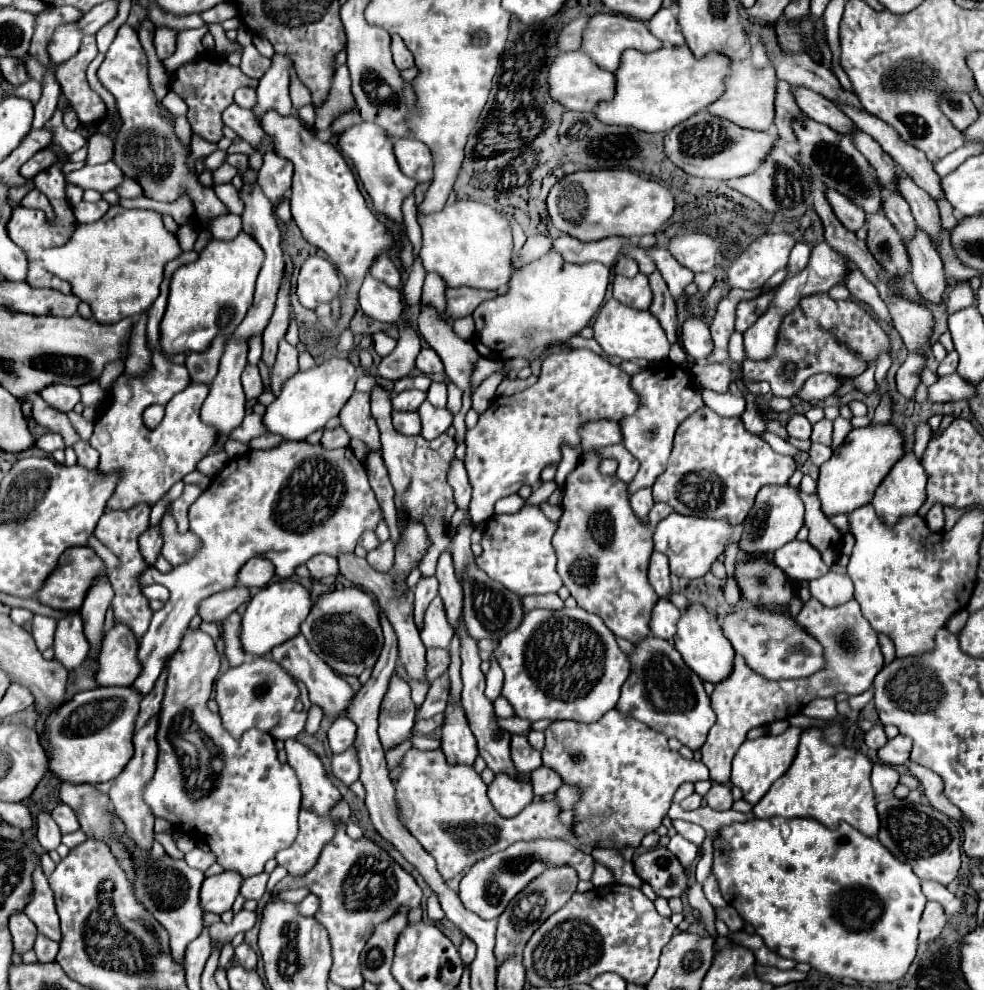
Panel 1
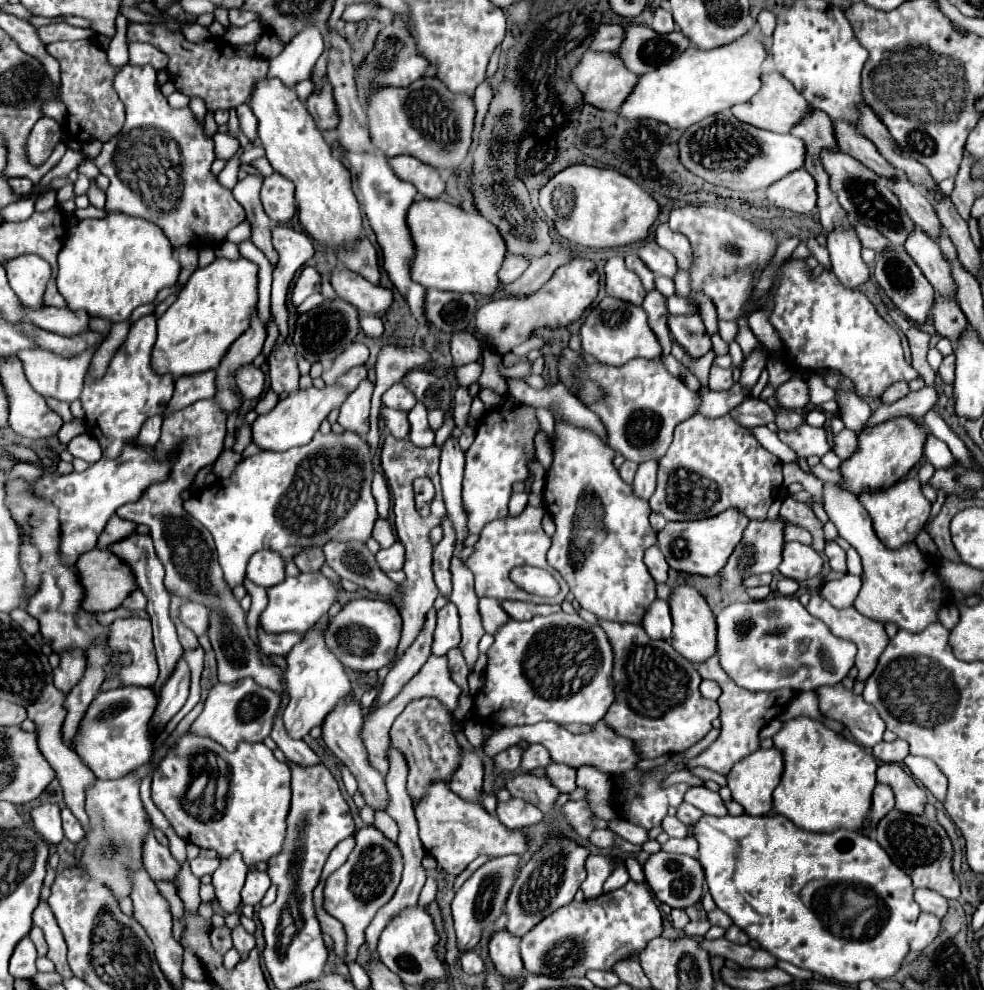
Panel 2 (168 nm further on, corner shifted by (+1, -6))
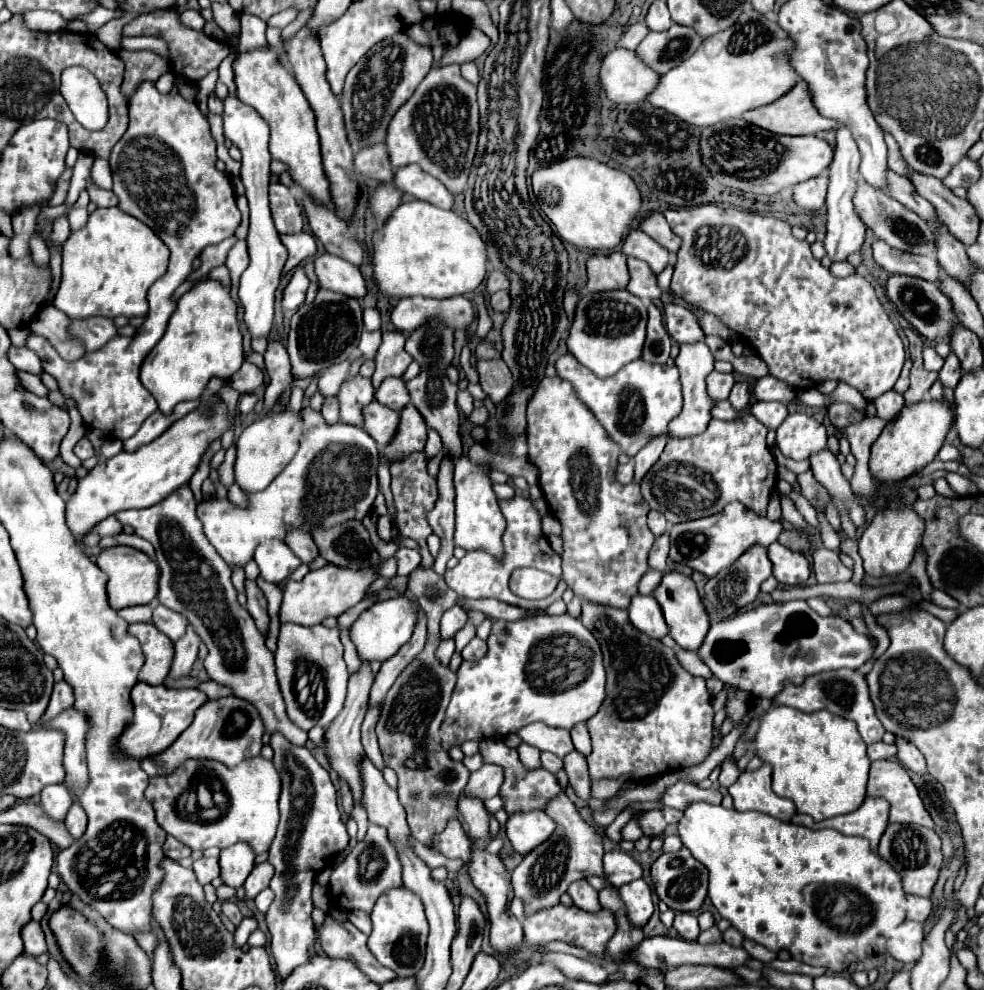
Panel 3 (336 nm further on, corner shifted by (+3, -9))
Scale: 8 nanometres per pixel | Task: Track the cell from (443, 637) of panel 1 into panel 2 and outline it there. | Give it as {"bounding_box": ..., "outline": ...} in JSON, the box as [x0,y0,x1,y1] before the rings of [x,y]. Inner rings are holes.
{"bounding_box":[432,602,460,656],"outline":[[[452,602],[438,610],[438,622],[432,642],[432,656],[446,656],[448,650],[460,644],[460,626],[458,626],[458,610]]]}

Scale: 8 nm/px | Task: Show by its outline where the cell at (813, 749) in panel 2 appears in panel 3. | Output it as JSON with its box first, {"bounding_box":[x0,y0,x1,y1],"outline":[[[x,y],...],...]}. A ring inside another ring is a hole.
{"bounding_box":[754,707,870,821],"outline":[[[772,707],[760,717],[754,755],[772,765],[774,793],[792,799],[798,813],[806,813],[814,821],[852,813],[866,797],[870,769],[866,743],[860,739],[856,723],[830,711],[808,715],[792,707]]]}

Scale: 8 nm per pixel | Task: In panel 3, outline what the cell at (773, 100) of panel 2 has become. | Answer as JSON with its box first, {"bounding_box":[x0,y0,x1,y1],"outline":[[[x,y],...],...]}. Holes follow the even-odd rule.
{"bounding_box":[742,81,836,135],"outline":[[[800,81],[790,93],[786,93],[778,101],[774,101],[770,105],[764,105],[764,107],[758,107],[758,109],[752,109],[752,111],[746,111],[742,115],[742,119],[752,123],[752,125],[764,127],[772,133],[778,133],[778,135],[816,135],[820,131],[828,131],[828,129],[836,127],[834,119],[828,119],[828,117],[820,115],[820,111],[812,103],[808,83],[804,83],[804,81]]]}

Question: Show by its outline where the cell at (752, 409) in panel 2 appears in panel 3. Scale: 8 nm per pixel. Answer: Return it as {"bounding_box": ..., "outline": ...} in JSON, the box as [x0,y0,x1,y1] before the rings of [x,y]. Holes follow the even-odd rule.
{"bounding_box":[712,401,740,421],"outline":[[[716,401],[714,407],[712,407],[712,417],[728,421],[728,419],[736,419],[736,417],[740,417],[740,413],[736,413],[736,411],[732,409],[730,401]]]}

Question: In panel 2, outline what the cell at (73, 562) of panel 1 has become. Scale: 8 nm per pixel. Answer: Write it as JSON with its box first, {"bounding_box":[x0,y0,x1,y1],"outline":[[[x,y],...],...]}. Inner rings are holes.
{"bounding_box":[76,550,136,612],"outline":[[[90,550],[90,552],[84,552],[78,562],[76,562],[76,568],[78,568],[78,576],[80,576],[80,584],[84,588],[84,600],[82,600],[82,608],[86,612],[106,612],[106,610],[114,610],[118,608],[124,598],[136,588],[134,584],[134,576],[130,574],[130,568],[118,560],[110,550]]]}

